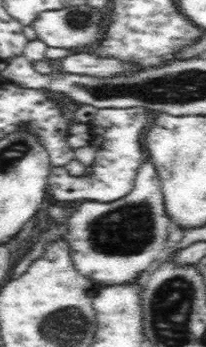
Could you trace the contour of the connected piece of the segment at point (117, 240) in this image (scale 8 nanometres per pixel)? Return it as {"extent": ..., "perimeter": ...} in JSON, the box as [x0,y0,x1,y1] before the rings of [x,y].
{"extent":[63,159,173,288],"perimeter":[[[146,159],[137,170],[133,189],[124,195],[124,198],[112,202],[81,201],[73,205],[66,220],[68,232],[63,239],[66,240],[66,247],[70,251],[72,267],[80,277],[91,280],[98,288],[124,286],[135,282],[142,272],[150,269],[151,265],[164,255],[164,250],[170,246],[169,232],[172,226],[173,222],[165,207],[156,169]]]}

